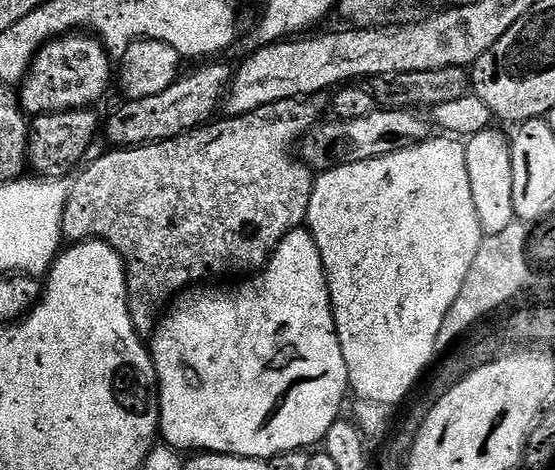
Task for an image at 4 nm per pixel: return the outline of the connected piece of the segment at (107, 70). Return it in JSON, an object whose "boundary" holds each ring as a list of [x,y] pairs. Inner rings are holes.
{"boundary":[[[72,32],[45,43],[35,53],[27,77],[17,90],[19,105],[28,116],[94,107],[113,86],[113,59],[102,42],[87,32]]]}

